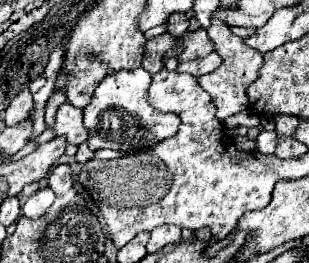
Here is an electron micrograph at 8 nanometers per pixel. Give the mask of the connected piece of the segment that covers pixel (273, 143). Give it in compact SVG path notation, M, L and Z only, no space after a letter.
M263 131L258 140L256 140L256 148L262 154L273 154L277 146L276 131Z

